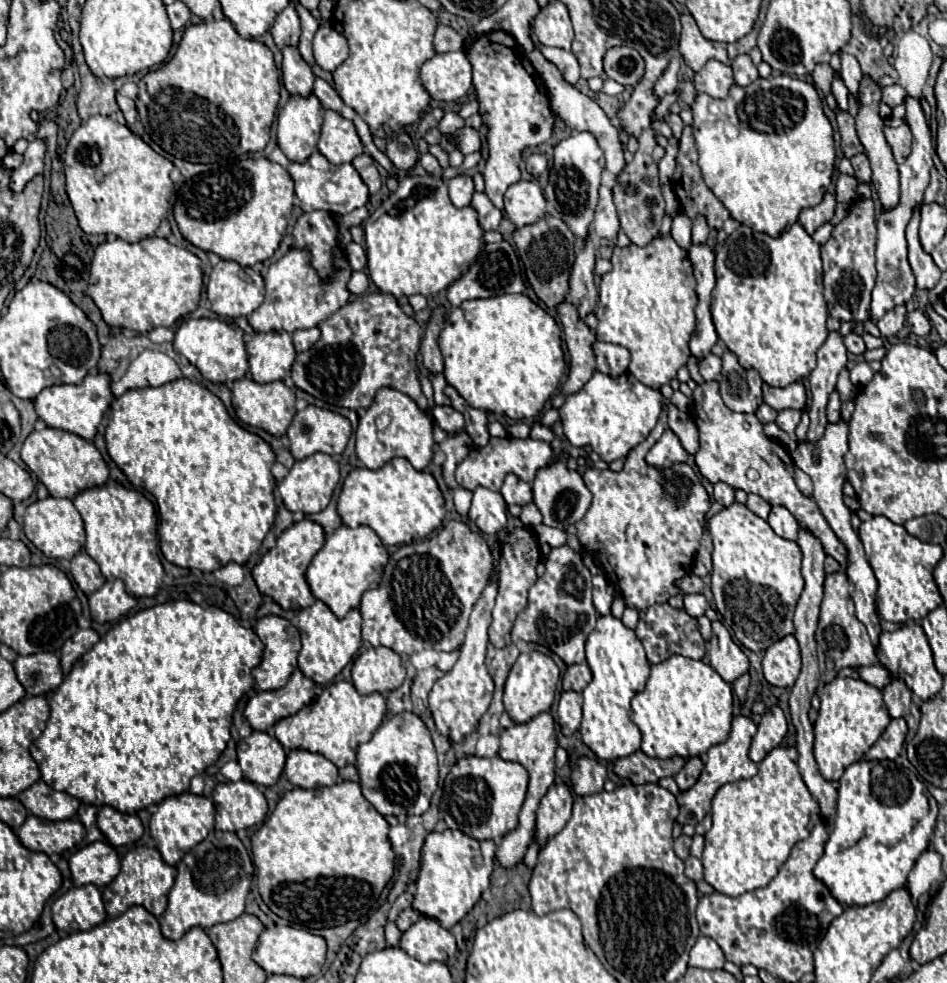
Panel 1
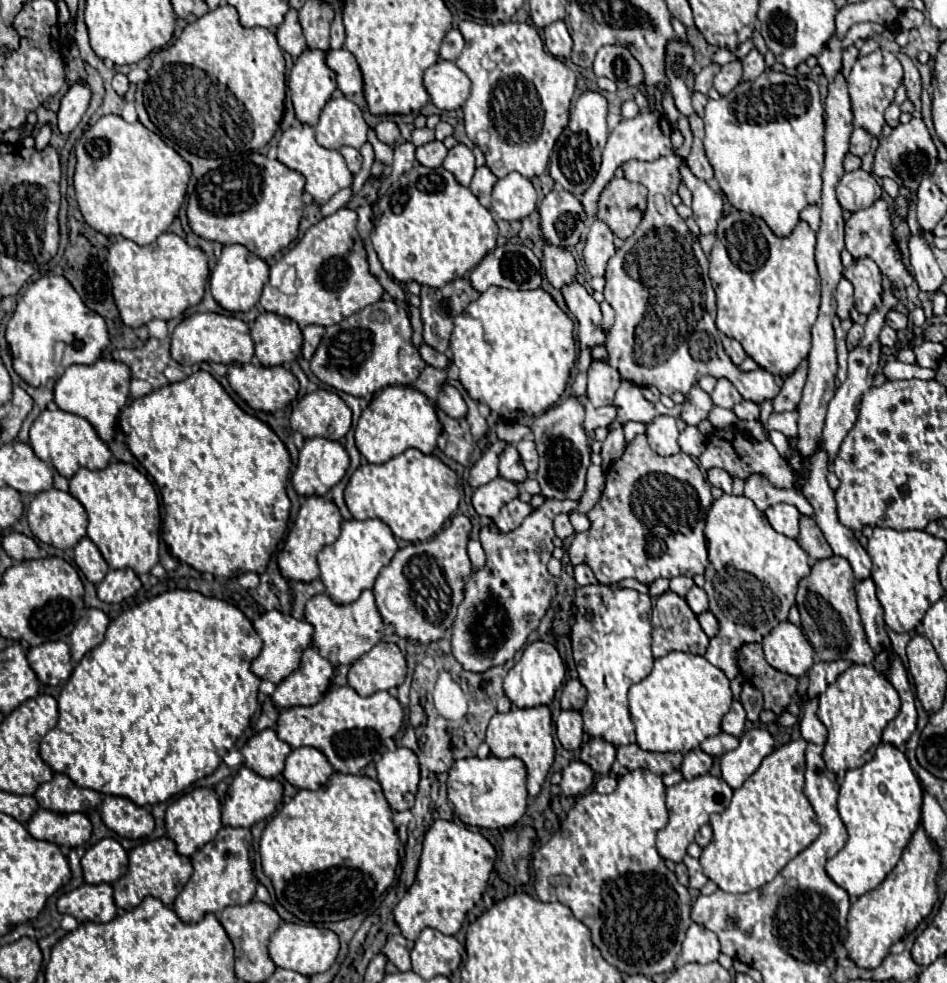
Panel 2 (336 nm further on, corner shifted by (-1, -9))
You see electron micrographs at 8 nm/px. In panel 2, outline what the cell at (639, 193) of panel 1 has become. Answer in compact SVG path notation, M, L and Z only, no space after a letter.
M611 179L597 199L597 219L619 237L627 239L637 229L647 203L643 185L627 179Z

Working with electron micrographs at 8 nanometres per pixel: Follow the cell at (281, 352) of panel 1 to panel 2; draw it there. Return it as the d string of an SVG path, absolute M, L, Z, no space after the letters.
M261 313L253 323L251 337L261 365L285 365L301 353L303 335L299 325L277 313Z

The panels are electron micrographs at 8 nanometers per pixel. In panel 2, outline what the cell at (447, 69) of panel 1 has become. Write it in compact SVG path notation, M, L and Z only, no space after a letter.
M437 61L425 71L425 89L437 109L457 109L471 91L469 77L453 61Z

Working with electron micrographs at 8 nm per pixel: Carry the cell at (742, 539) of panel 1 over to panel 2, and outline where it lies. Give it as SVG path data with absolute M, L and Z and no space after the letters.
M721 495L713 501L711 509L707 511L705 519L705 537L709 549L709 563L715 569L715 577L705 579L705 593L709 595L709 611L719 619L719 633L711 639L705 659L711 661L715 667L723 669L729 679L739 675L737 671L737 649L743 643L759 643L775 625L787 619L789 607L795 603L795 589L801 577L807 577L811 571L809 555L799 547L795 539L789 539L777 533L763 511L755 507L755 503L747 497L737 495Z

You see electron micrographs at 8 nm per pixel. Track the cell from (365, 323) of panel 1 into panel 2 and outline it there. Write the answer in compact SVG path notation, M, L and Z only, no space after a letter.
M385 297L341 323L325 327L325 335L311 359L311 371L337 391L365 399L371 399L387 385L413 385L425 361L413 345L411 333L407 309Z

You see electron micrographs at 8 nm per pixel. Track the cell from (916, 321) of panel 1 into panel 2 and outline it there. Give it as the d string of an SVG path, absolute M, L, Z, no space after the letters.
M891 309L891 311L885 315L885 325L889 325L889 327L895 329L895 331L899 331L899 329L907 329L909 319L907 319L907 315Z

